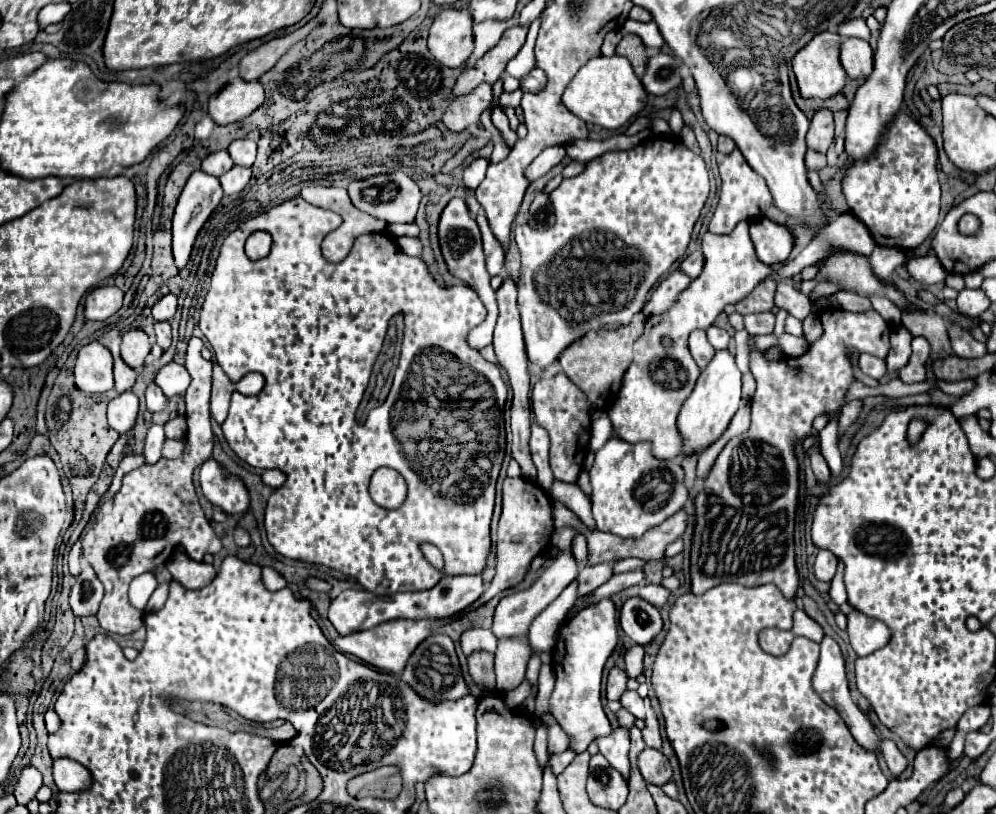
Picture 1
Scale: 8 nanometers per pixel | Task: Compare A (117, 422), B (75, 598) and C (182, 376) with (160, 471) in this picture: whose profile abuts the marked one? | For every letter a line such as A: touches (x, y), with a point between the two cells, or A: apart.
A: apart
B: touches (102, 585)
C: touches (190, 377)

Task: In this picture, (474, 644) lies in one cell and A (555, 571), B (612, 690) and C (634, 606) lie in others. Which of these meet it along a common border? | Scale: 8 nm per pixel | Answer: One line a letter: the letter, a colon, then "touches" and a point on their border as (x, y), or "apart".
A: touches (494, 634)
B: apart
C: apart

